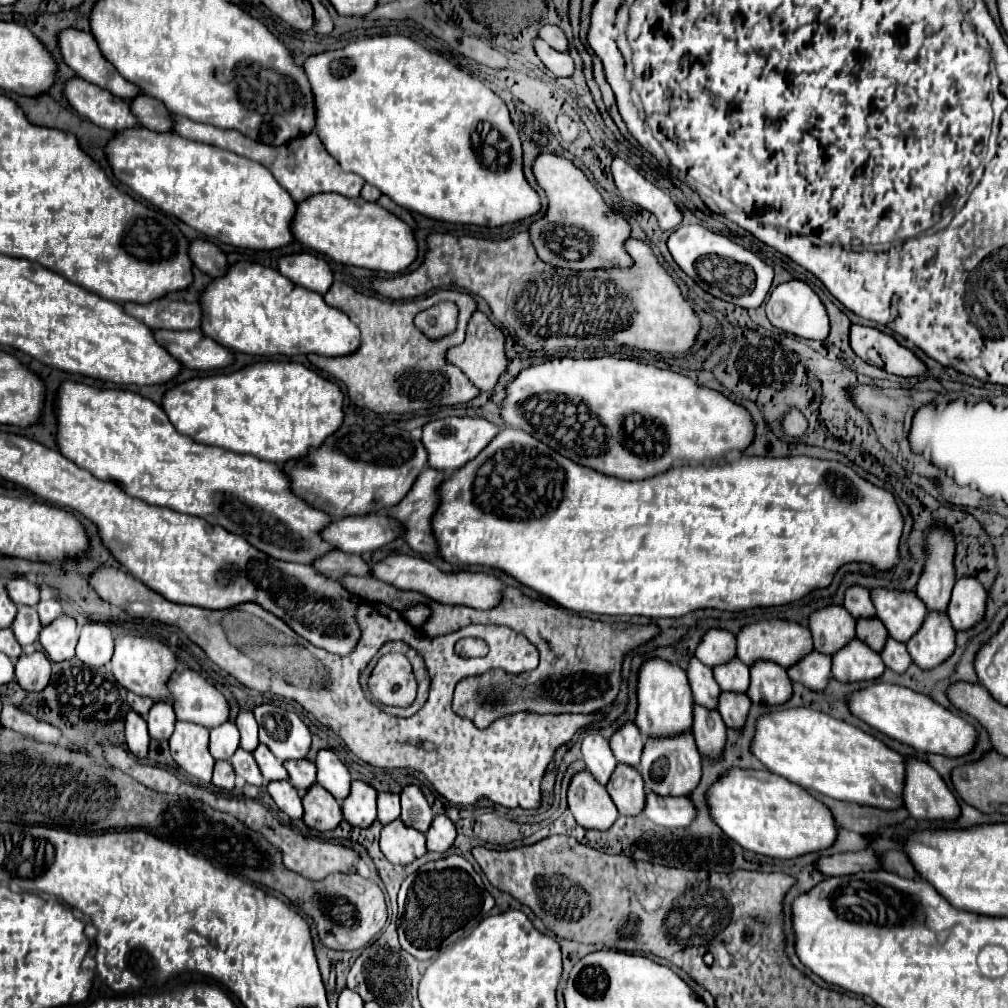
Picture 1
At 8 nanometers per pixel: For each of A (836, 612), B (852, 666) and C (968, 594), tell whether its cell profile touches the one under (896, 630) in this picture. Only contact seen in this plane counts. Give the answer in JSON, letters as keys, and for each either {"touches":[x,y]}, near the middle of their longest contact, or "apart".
{"A":"apart","B":"apart","C":"apart"}

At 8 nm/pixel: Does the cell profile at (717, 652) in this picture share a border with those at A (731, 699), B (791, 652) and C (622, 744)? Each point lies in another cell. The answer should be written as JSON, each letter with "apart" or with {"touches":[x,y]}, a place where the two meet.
{"A":"apart","B":{"touches":[736,645]},"C":"apart"}

